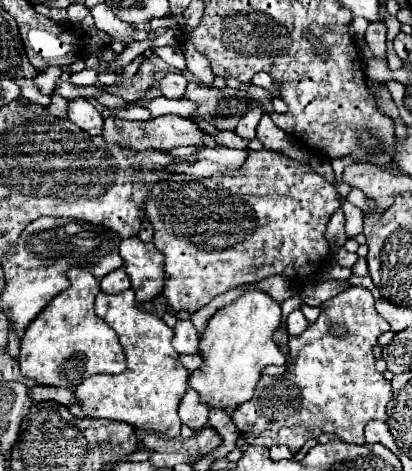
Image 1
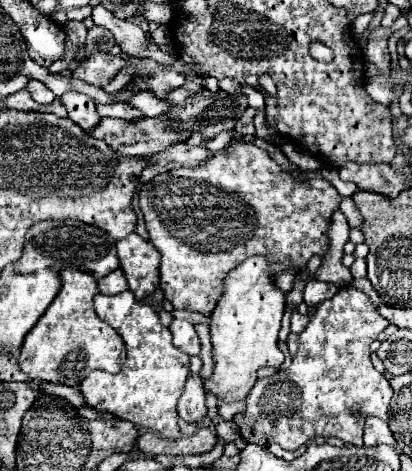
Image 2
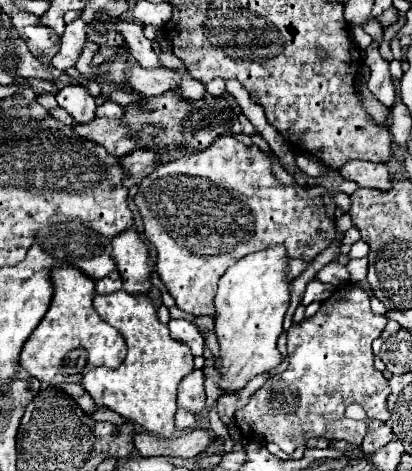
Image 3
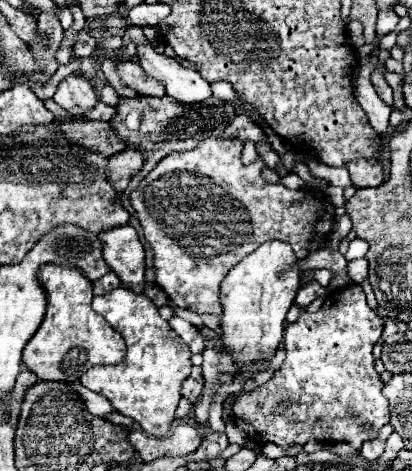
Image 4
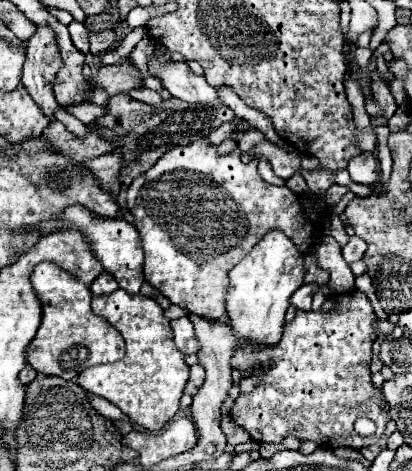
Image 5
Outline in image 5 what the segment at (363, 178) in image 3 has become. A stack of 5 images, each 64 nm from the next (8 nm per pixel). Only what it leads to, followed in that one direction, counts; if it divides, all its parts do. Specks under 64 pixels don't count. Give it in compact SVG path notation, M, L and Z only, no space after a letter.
M362 152L358 156L354 156L350 162L348 162L348 172L350 172L350 178L358 184L376 184L378 178L380 178L380 172L378 172L378 164L376 164L376 158L372 152Z

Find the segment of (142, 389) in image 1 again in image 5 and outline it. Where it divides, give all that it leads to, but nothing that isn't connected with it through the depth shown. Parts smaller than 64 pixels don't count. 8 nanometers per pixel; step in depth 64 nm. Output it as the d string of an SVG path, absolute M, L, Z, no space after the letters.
M122 288L108 296L92 298L92 310L122 334L126 353L122 360L114 364L86 368L78 376L78 384L86 392L106 398L118 406L124 414L130 416L132 422L140 424L142 428L152 432L162 430L178 412L180 396L184 392L184 384L188 382L188 364L184 362L184 354L174 348L170 320L152 298L142 294L130 296Z

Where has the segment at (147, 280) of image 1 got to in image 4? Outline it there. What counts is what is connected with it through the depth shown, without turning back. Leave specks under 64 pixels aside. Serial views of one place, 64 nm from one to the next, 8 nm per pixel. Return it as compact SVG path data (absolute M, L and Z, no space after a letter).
M116 226L98 234L102 242L102 256L126 290L140 294L144 290L144 246L138 232L130 226Z

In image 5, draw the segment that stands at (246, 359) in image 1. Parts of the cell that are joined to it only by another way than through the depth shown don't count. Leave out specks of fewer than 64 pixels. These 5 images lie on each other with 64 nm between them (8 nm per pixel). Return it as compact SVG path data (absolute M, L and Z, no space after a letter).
M268 230L258 244L230 270L230 290L226 298L226 314L240 342L252 340L258 344L276 344L282 336L284 314L290 306L290 296L304 284L304 256L296 244L280 230Z

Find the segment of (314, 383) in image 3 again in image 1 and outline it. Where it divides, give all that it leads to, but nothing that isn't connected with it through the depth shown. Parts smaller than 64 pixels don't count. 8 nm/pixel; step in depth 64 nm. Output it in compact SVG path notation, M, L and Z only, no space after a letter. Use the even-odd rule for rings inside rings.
M358 286L342 290L320 308L322 314L314 324L310 324L300 336L290 336L288 348L292 356L292 366L280 377L262 375L252 400L244 402L232 414L232 422L238 426L248 444L260 444L266 448L274 444L284 444L294 454L304 446L308 438L318 438L320 434L336 434L342 442L364 444L366 422L386 420L386 404L392 396L392 390L390 382L374 366L372 348L376 346L378 336L390 330L390 324L376 312L372 294L366 288ZM330 326L344 326L346 334L336 336Z

